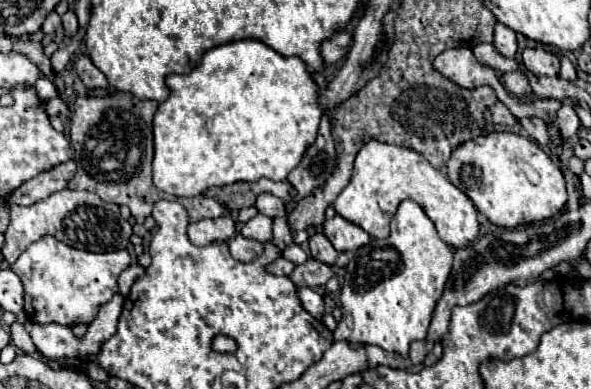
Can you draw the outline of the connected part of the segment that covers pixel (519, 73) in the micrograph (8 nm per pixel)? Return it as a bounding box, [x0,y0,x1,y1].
[503,61,531,97]

